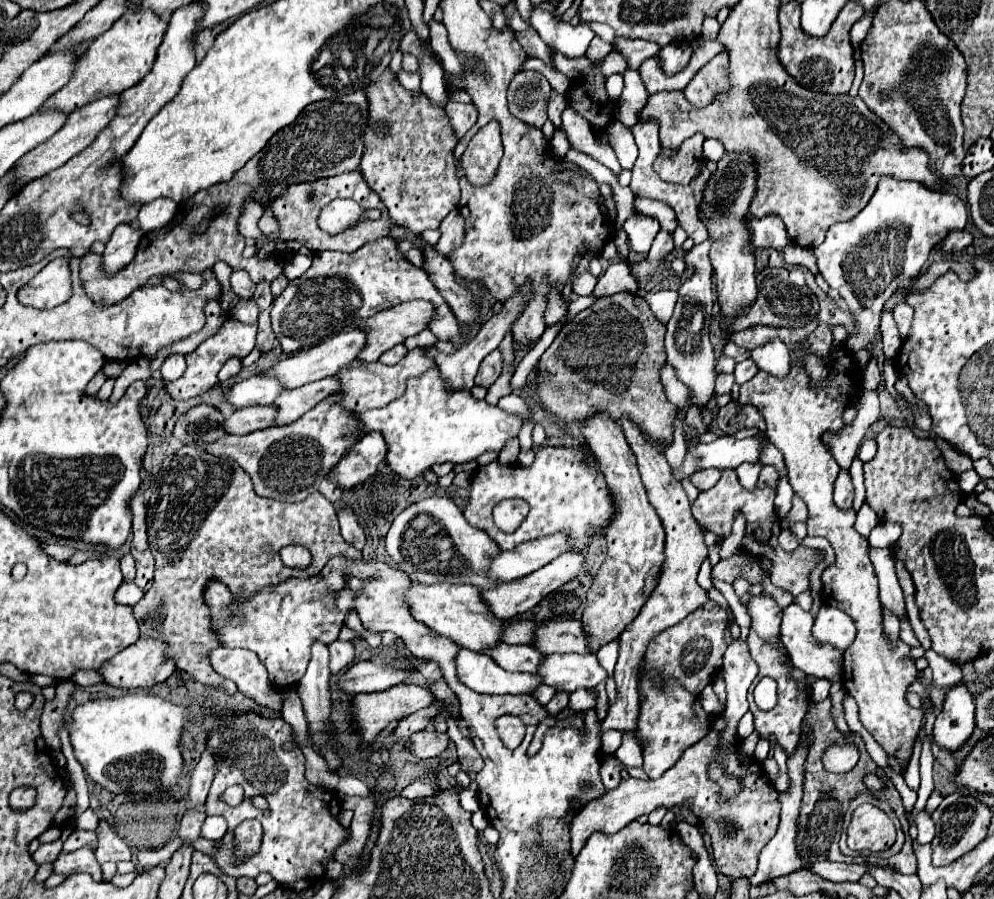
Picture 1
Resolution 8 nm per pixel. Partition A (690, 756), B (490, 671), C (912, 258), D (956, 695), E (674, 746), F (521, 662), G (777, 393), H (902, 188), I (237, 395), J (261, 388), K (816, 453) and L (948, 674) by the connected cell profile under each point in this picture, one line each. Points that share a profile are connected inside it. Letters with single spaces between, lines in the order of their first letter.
A
B
C H
D
E
F
G K
I J
L

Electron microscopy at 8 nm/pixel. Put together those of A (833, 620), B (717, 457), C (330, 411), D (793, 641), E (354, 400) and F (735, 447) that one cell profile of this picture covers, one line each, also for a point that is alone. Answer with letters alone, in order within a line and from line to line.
A
B F
C
D
E

